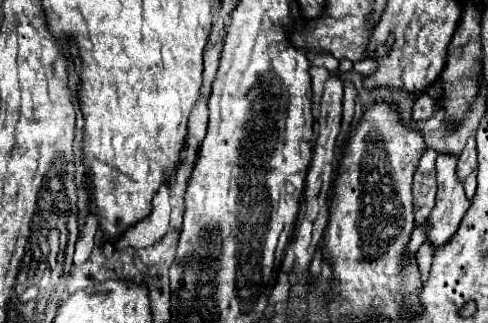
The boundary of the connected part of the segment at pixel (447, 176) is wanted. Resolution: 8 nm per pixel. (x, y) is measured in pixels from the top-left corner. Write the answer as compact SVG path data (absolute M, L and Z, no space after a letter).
M437 157L437 205L427 217L427 241L433 249L443 247L459 229L459 223L469 209L469 201L463 191L463 183L455 175L457 157Z

